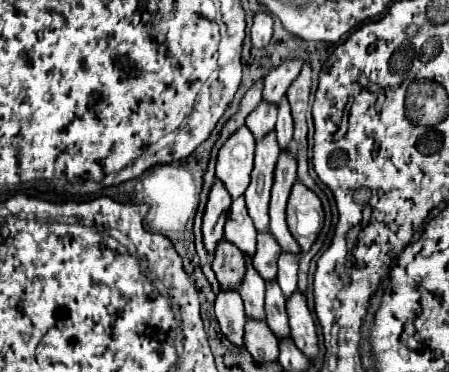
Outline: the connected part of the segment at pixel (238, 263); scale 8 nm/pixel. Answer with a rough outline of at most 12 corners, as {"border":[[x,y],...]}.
{"border":[[222,239],[212,269],[220,287],[238,287],[244,269],[242,251]]}

